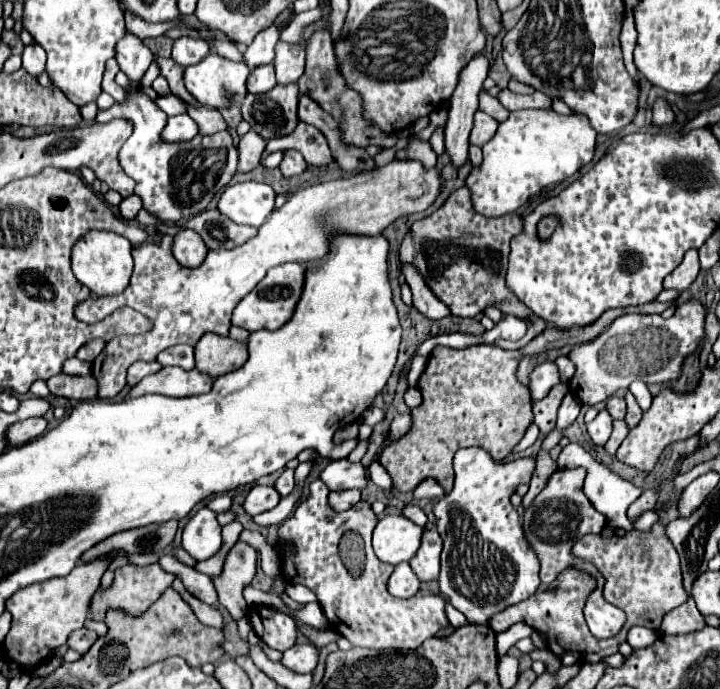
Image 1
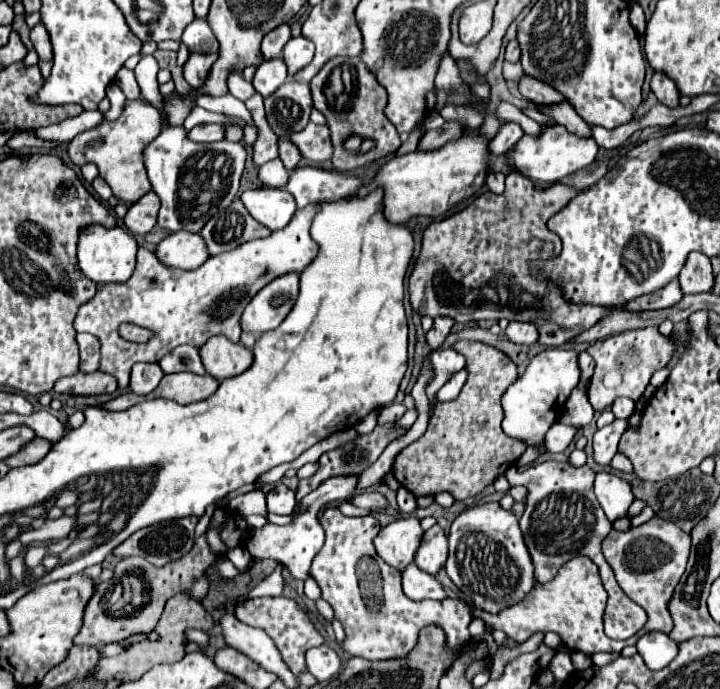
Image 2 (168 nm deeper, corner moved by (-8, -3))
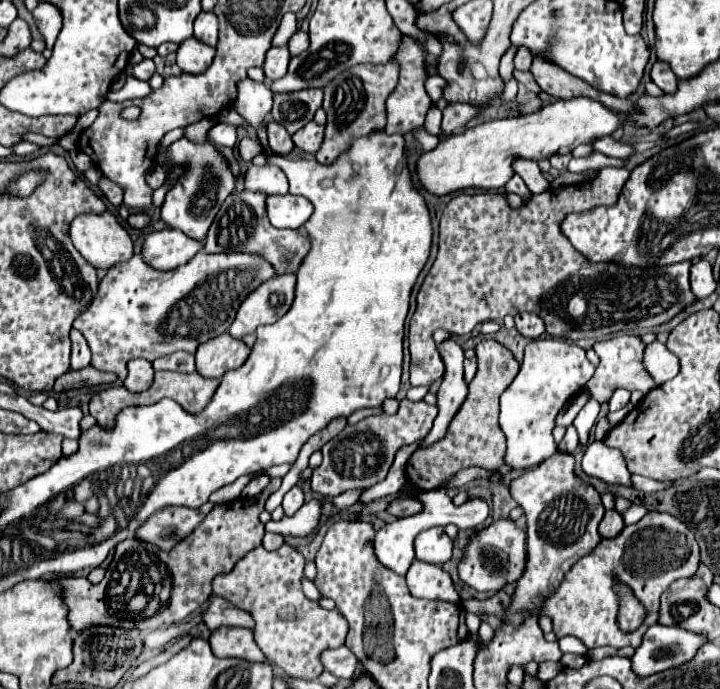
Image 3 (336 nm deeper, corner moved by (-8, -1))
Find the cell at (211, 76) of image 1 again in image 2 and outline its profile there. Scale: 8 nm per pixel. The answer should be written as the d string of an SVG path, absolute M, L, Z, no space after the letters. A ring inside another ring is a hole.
M190 55L186 65L184 65L184 79L194 87L194 89L200 89L212 69L216 61L216 55Z

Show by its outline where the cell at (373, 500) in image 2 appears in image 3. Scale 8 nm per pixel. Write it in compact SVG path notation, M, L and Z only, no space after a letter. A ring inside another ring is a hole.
M396 497L388 507L388 513L392 513L394 517L408 517L420 511L422 511L422 503L418 497Z

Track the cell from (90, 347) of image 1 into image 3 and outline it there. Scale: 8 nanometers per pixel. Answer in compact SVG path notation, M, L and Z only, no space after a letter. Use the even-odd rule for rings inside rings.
M76 329L70 331L70 339L72 339L72 359L70 359L70 367L72 369L88 367L90 365L90 349L88 349L86 339Z

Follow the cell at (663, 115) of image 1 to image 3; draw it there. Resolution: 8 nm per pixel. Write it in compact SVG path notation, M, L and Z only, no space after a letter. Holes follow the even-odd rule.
M656 61L652 65L652 81L664 91L664 93L672 93L678 87L678 77L674 75L674 71L668 67L668 63L664 61Z

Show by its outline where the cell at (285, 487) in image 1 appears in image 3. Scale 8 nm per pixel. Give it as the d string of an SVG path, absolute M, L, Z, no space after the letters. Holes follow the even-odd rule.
M402 399L396 415L380 413L366 417L354 425L346 425L334 439L330 439L322 447L324 461L312 473L310 479L312 489L326 497L334 497L348 489L370 489L372 485L384 481L398 449L422 441L432 429L436 415L438 415L436 405L428 405L426 401Z

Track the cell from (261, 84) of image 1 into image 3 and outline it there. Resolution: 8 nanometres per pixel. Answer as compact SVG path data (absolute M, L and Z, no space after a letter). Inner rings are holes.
M270 47L266 53L266 63L264 63L264 73L268 81L276 81L286 75L290 61L288 47Z

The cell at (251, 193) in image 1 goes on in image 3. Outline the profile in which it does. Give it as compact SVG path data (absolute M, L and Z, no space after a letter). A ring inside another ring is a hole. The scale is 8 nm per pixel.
M270 195L266 199L268 219L278 229L300 229L308 217L312 215L314 207L308 199L296 195Z

